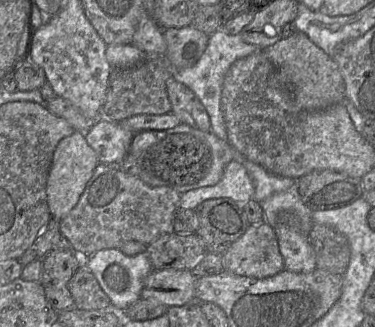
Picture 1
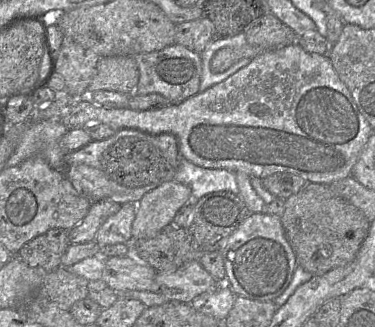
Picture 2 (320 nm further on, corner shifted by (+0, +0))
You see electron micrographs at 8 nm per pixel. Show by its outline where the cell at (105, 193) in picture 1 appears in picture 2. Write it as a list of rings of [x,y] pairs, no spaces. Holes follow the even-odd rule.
[[[124,203],[117,213],[110,216],[98,229],[95,240],[100,246],[130,244],[132,224],[136,216],[136,204]]]

